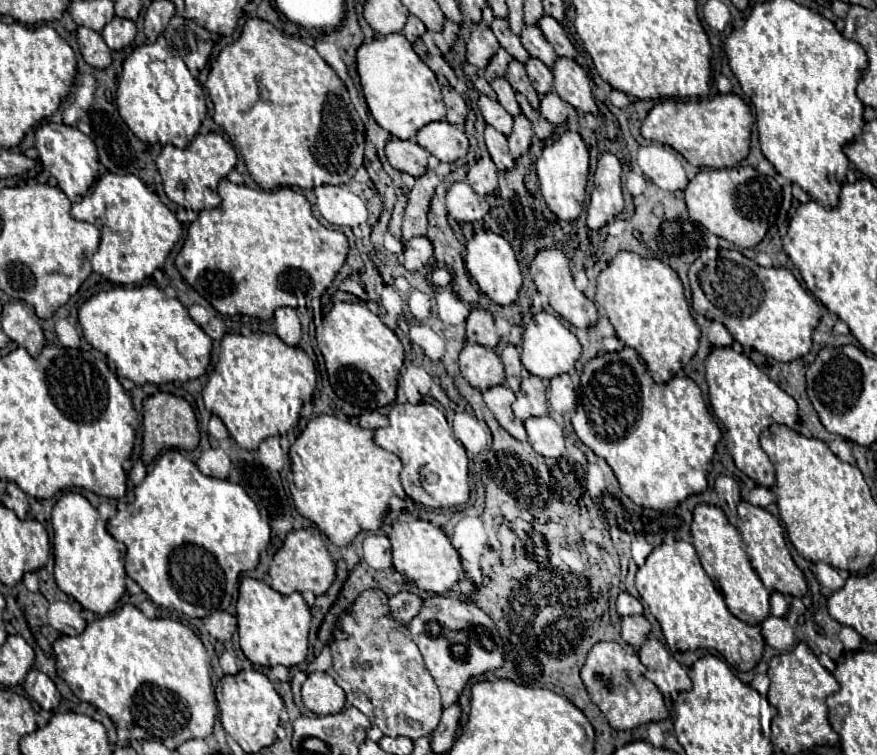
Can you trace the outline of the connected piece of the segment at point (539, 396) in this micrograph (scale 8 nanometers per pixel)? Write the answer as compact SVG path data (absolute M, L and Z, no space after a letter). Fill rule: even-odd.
M524 373L520 393L516 395L516 401L512 405L518 419L526 421L528 417L544 417L548 415L546 405L546 385L540 377L534 377L530 373Z

